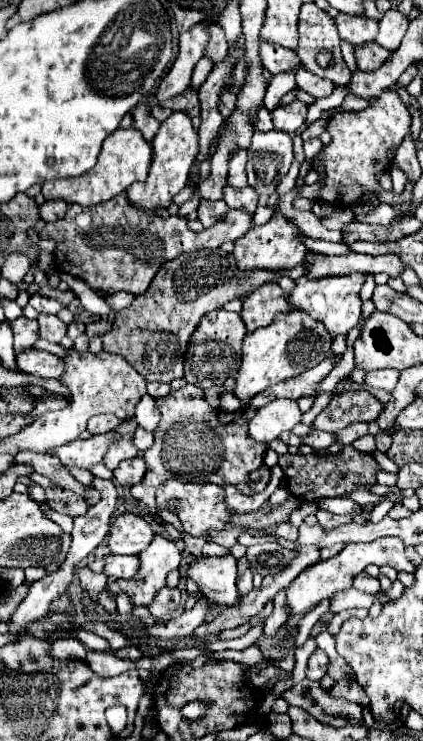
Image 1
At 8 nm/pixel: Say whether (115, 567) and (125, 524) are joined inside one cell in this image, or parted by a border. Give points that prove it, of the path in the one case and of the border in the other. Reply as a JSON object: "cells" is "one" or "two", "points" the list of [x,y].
{"cells":"two","points":[[108,552],[114,555],[138,556]]}

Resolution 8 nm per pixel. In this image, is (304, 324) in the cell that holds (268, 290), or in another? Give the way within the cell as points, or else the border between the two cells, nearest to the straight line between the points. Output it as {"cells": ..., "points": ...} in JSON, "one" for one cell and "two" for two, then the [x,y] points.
{"cells":"two","points":[[247,333],[252,333],[256,329],[270,325],[270,323],[273,323],[276,315],[289,313],[291,310]]}

